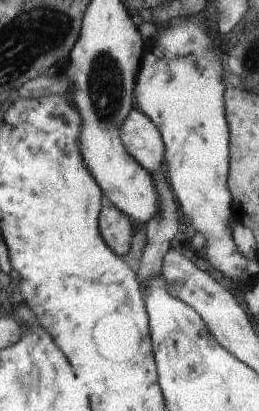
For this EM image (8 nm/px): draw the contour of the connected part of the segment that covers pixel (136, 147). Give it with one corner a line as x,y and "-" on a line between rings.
134,107
123,122
120,131
127,153
150,174
165,169
164,143
155,124

